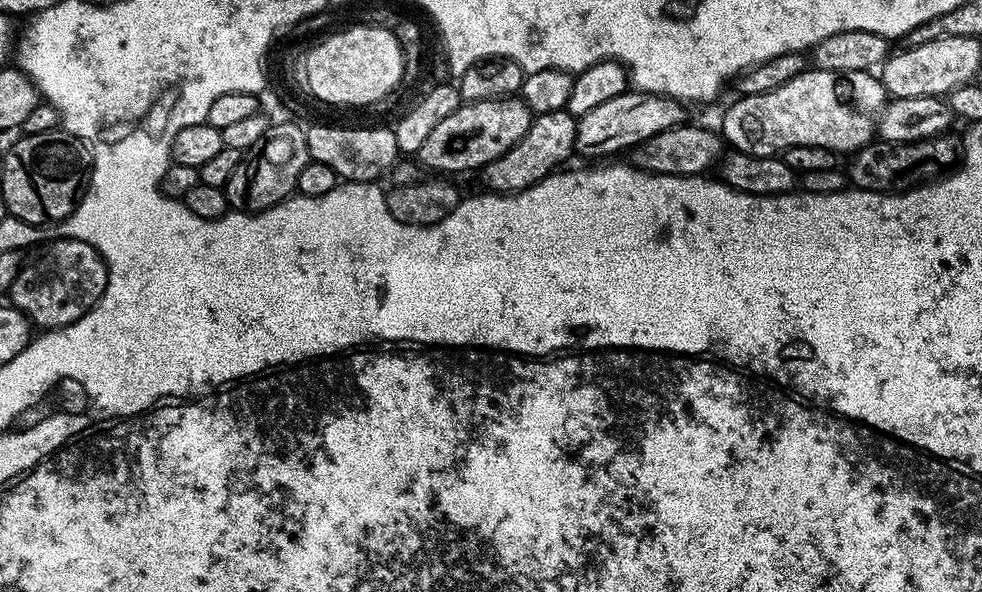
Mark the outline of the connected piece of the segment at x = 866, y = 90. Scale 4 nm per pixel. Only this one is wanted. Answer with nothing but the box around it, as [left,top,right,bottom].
[722,68,889,156]

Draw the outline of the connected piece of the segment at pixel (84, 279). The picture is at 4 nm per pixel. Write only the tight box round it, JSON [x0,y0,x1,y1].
[10,238,108,329]

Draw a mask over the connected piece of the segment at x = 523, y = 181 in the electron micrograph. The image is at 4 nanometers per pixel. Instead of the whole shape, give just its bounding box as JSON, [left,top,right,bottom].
[484,110,577,194]

